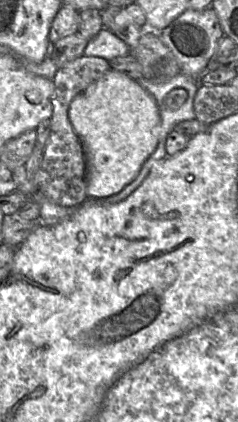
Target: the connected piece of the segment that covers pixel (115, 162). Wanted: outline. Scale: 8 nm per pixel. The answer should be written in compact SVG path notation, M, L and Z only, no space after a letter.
M112 69L72 99L69 120L84 148L89 198L113 196L136 179L158 145L159 111L154 97L137 80Z

